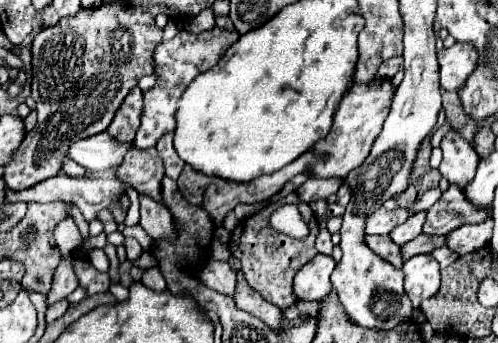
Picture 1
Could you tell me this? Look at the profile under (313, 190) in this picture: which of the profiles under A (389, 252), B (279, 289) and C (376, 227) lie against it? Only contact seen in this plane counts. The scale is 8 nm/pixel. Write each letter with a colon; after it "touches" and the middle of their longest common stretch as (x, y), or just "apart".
A: apart
B: touches (300, 200)
C: apart

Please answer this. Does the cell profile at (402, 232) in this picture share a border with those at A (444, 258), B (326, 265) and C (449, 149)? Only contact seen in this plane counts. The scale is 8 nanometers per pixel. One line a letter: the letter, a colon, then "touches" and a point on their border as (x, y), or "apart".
A: apart
B: apart
C: apart

